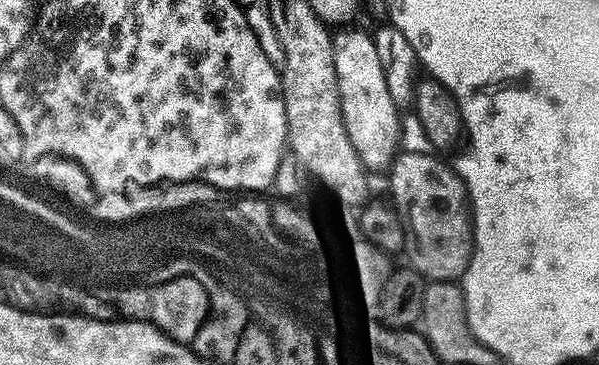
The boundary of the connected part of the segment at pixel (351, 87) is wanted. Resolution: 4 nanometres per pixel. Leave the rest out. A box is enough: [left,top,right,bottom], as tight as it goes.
[332,27,402,170]

